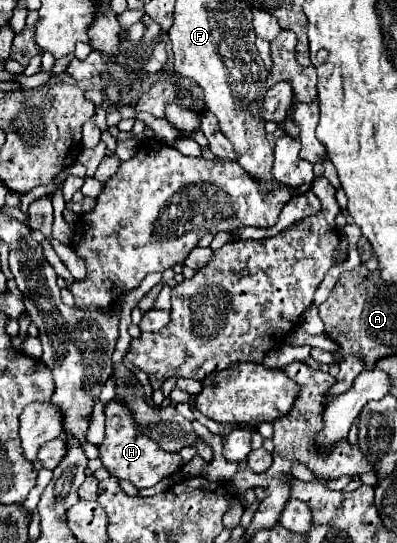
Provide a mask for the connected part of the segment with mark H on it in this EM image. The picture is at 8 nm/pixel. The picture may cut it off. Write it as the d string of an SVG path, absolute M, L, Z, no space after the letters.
M113 398L105 404L105 440L99 444L99 458L103 462L103 468L111 476L119 480L129 480L137 490L155 486L163 478L175 474L185 464L185 460L179 454L165 452L149 436L135 430L133 412L129 412L129 408L121 404L119 398Z

